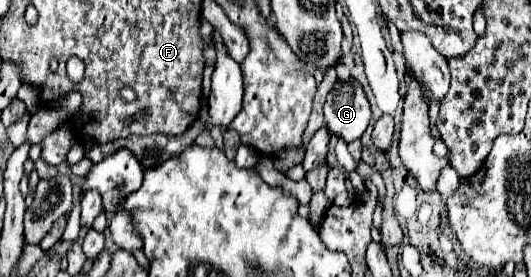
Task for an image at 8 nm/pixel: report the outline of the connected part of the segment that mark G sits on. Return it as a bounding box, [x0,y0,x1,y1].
[325,79,371,143]

